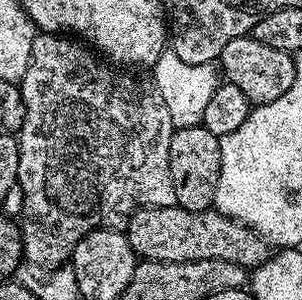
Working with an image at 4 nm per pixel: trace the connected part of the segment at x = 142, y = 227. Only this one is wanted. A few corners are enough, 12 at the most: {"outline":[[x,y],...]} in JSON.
{"outline":[[143,206],[127,237],[147,262],[231,260],[271,246],[216,208]]}

